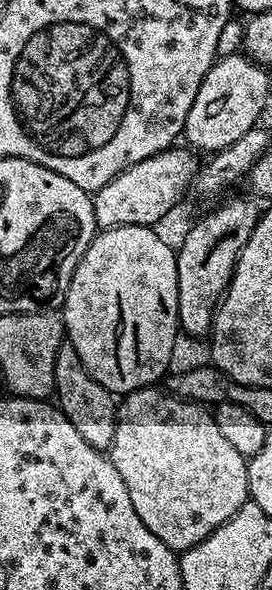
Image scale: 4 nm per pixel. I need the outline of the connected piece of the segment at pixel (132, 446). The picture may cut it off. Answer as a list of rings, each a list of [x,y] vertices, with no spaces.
[[[148,386],[126,393],[118,401],[109,455],[129,490],[137,518],[165,546],[182,554],[241,510],[249,498],[248,457],[237,454],[204,405],[167,392]]]

